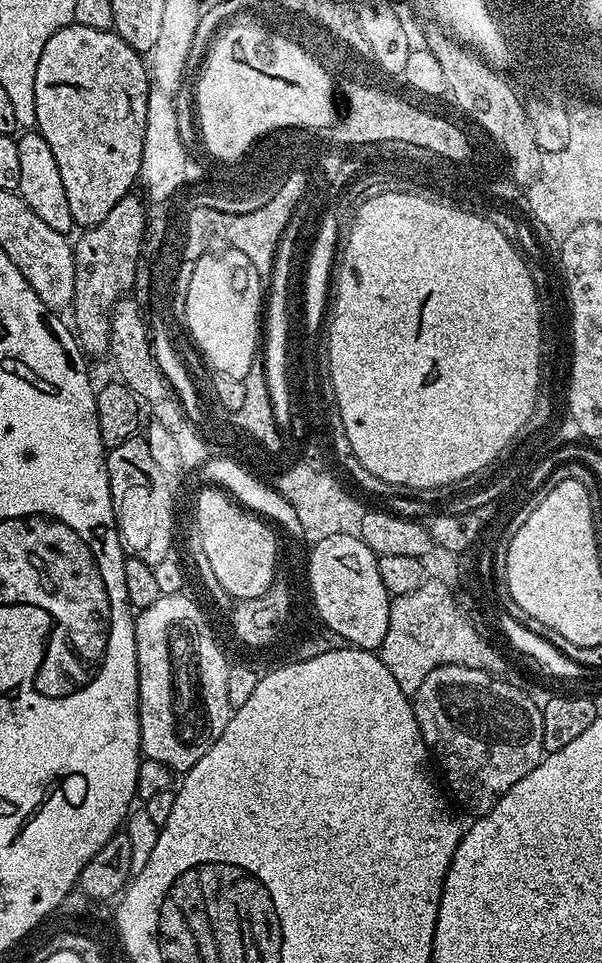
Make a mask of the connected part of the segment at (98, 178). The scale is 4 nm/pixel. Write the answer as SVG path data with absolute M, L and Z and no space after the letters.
M73 22L67 28L58 30L58 34L54 34L50 38L50 42L46 42L46 46L42 50L42 58L38 58L38 70L34 74L35 131L40 132L42 138L46 138L46 143L54 154L54 162L58 162L58 174L62 174L62 186L66 186L66 202L70 202L73 225L79 226L81 229L94 227L98 222L102 222L102 218L106 218L106 214L110 214L110 210L114 210L114 206L118 206L118 202L123 196L129 195L133 191L142 166L149 91L150 73L145 57L134 51L123 38L116 35L115 31L90 30L86 26Z

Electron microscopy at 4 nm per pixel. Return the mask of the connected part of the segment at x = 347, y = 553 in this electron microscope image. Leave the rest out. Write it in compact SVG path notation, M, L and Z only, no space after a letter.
M330 534L330 538L315 541L311 548L312 553L306 556L306 583L312 587L312 604L320 615L321 625L342 634L349 645L369 650L379 649L380 643L386 638L390 622L390 597L378 574L376 553L360 541L359 535L350 534Z

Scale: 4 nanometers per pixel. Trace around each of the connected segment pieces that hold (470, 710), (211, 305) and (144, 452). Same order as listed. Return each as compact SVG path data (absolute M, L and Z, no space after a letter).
M447 664L438 666L438 670L430 670L422 686L418 686L411 697L418 730L431 759L440 763L449 790L460 799L462 807L472 811L473 817L485 816L500 801L502 794L506 794L518 778L526 778L526 774L530 774L530 770L534 770L546 755L541 705L535 704L518 685L500 679L504 678L465 664Z
M221 247L219 250L202 253L191 265L188 278L190 286L186 293L186 306L182 311L182 317L188 323L188 332L192 335L193 342L208 359L213 373L230 374L231 377L244 379L253 360L258 356L256 339L259 341L262 336L262 305L266 300L266 292L260 289L262 281L258 270L254 270L254 262L250 262L250 258L242 254L242 250Z
M137 434L131 436L126 442L122 442L122 446L114 446L107 449L104 468L108 471L108 481L110 482L110 494L112 495L112 509L116 515L116 529L120 535L120 545L124 547L125 557L133 556L147 564L157 564L162 562L162 558L166 558L172 551L172 488L168 485L169 477L162 470L158 470L158 462L154 462L154 457L150 455L150 446L147 439L143 435Z

